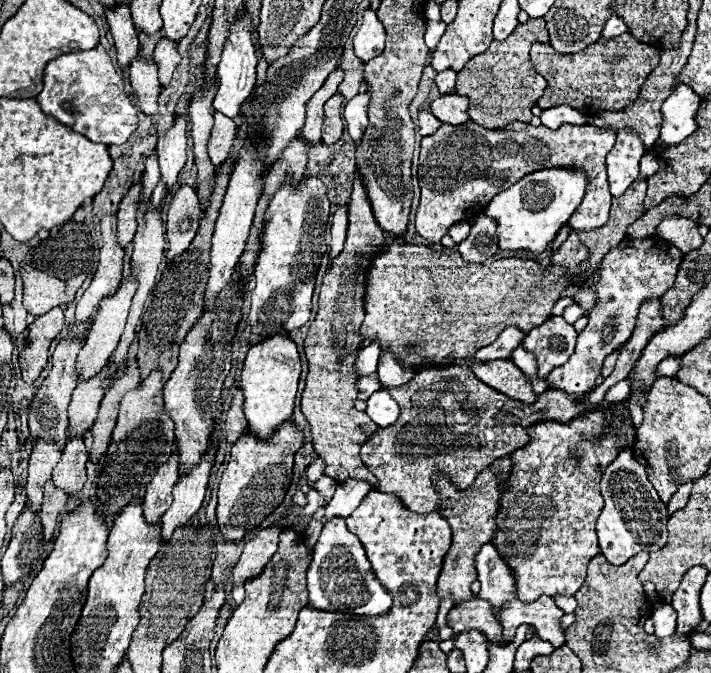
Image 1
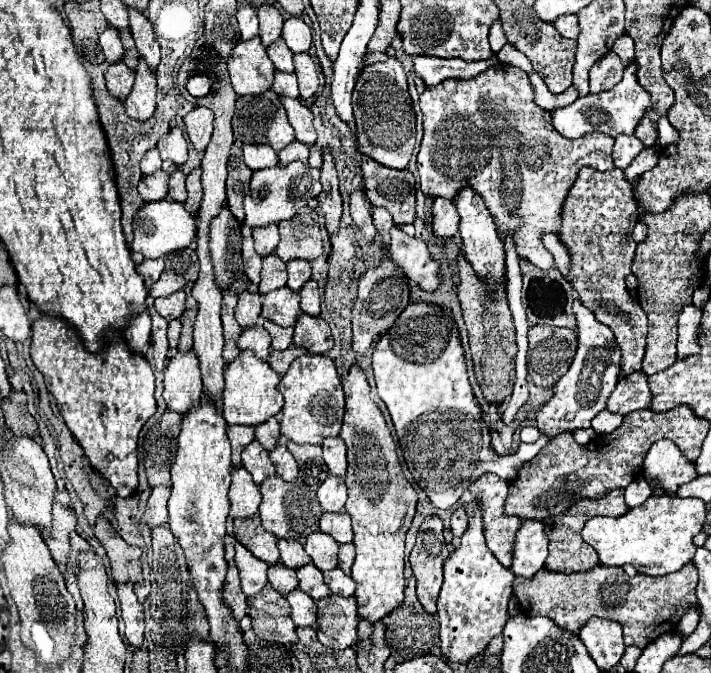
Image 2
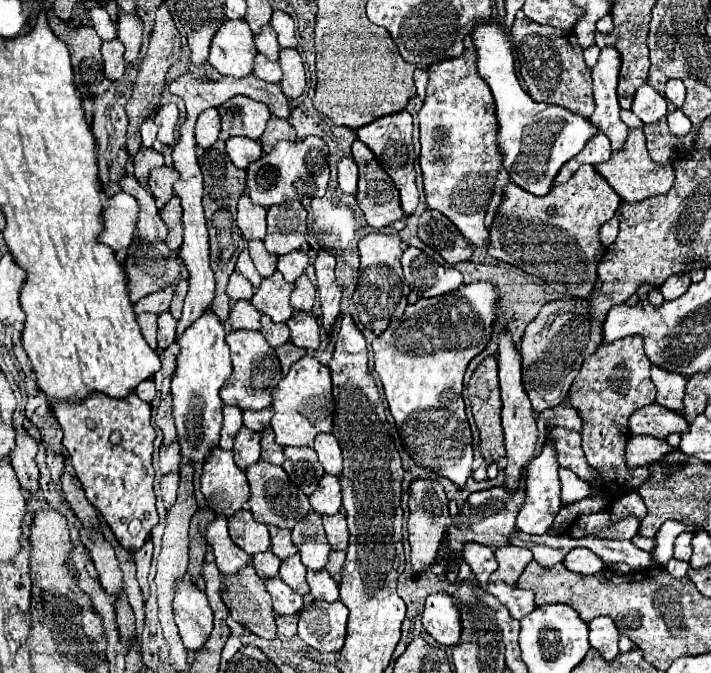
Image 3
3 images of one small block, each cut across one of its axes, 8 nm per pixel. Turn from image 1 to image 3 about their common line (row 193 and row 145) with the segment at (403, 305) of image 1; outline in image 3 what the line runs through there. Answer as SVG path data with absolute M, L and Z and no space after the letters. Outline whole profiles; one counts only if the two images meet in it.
M630 130L624 148L618 150L618 152L612 152L608 162L596 164L594 168L608 180L608 184L618 192L618 196L624 202L640 202L640 200L646 200L650 196L666 194L670 190L672 182L674 182L674 168L672 166L654 164L650 160L642 130Z

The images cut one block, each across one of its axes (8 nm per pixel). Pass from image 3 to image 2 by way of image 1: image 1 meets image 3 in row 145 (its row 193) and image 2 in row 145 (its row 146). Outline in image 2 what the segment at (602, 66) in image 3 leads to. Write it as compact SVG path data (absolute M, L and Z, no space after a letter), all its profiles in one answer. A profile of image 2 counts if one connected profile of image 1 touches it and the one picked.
M616 136L614 138L614 148L612 148L612 160L614 166L624 170L636 154L640 154L640 150L644 148L644 144L640 140L636 140L636 136Z

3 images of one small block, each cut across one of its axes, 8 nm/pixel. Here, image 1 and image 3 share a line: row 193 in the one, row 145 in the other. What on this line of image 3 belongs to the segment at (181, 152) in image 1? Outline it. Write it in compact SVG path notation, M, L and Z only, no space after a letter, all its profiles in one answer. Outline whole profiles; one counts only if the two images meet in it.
M166 104L166 106L158 108L158 112L154 116L154 122L158 126L158 140L162 144L166 144L166 146L174 146L176 144L178 118L180 118L180 112L178 112L176 104Z

